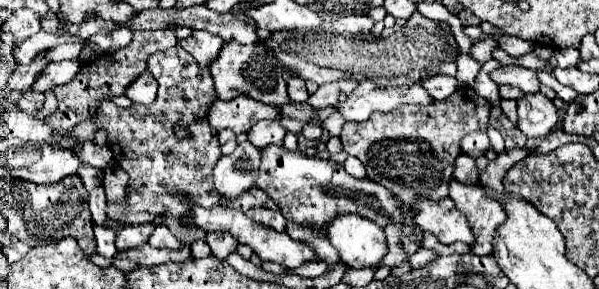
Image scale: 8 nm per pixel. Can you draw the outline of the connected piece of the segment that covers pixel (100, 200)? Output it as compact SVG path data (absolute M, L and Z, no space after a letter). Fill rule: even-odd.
M102 183L96 189L92 189L90 199L88 199L88 205L90 205L90 213L92 213L92 221L94 223L114 225L114 229L122 229L124 227L118 221L108 221L106 219L106 193L104 193L104 185Z

